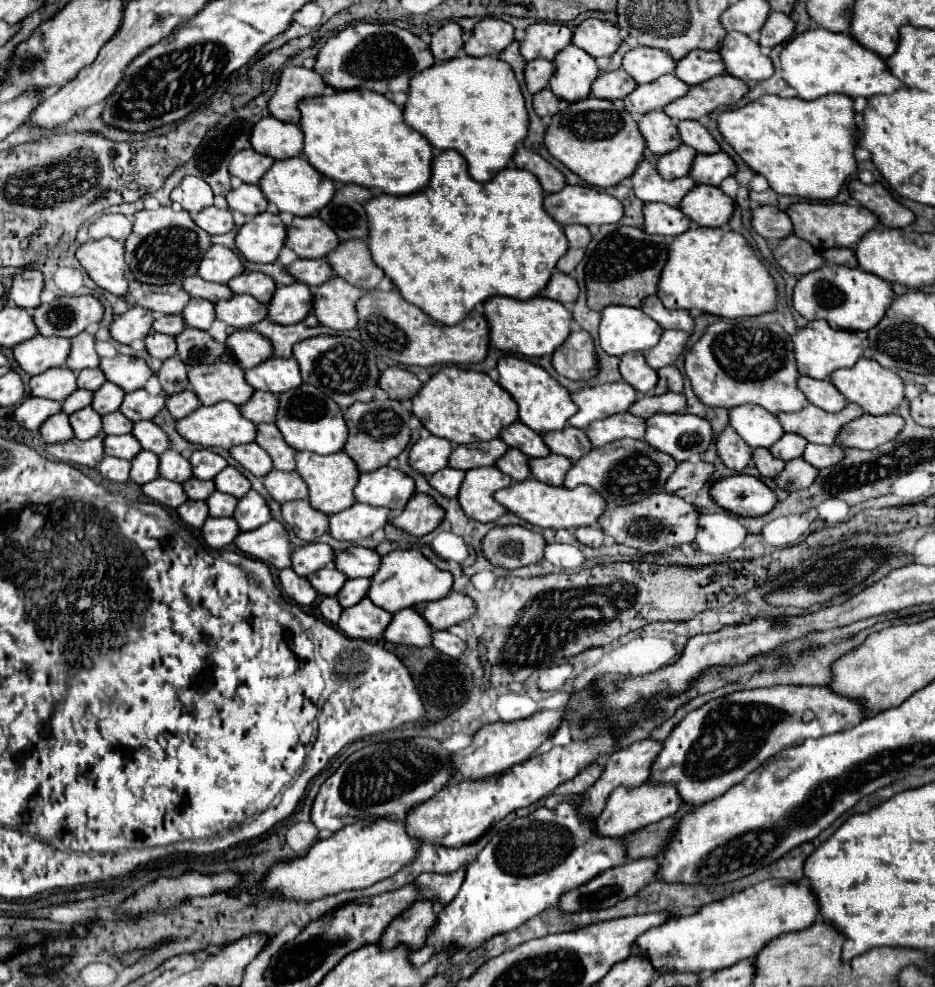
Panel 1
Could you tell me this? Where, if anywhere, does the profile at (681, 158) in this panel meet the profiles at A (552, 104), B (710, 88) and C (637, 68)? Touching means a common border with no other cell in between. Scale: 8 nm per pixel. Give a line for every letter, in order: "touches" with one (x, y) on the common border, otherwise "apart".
A: apart
B: apart
C: apart

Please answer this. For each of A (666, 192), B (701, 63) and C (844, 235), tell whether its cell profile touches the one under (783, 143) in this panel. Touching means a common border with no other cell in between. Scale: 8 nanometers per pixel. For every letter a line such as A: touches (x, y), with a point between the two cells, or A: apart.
A: apart
B: apart
C: touches (811, 201)

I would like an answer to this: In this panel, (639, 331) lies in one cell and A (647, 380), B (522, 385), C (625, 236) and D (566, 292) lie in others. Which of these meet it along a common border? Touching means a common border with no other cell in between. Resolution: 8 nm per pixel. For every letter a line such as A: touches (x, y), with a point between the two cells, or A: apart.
A: touches (630, 352)
B: apart
C: touches (622, 305)
D: apart

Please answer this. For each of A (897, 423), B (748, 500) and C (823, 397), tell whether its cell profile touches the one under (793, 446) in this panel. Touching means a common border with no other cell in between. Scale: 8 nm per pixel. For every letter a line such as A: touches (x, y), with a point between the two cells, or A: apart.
A: apart
B: apart
C: apart

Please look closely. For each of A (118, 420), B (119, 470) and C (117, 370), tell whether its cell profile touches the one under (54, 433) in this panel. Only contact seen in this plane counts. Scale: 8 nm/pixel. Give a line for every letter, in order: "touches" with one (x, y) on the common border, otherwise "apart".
A: apart
B: apart
C: apart

